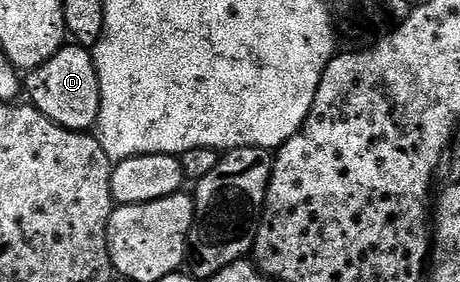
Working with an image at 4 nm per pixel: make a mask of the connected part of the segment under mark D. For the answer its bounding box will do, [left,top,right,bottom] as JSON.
[24,42,100,132]

